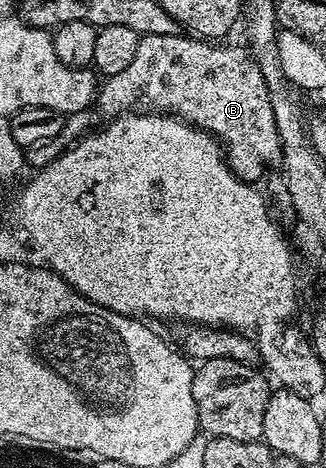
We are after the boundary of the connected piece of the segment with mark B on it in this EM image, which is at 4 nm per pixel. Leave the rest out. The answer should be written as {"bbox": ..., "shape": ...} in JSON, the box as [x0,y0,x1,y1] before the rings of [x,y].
{"bbox":[96,32,282,180],"shape":[[[183,32],[178,35],[148,35],[144,34],[139,37],[138,43],[136,44],[136,57],[129,62],[128,68],[124,68],[124,72],[116,72],[115,74],[109,75],[105,79],[106,82],[103,84],[101,83],[100,89],[97,91],[96,94],[96,107],[98,106],[98,110],[100,113],[103,114],[103,119],[109,120],[112,118],[119,117],[127,112],[134,112],[137,111],[139,108],[153,108],[155,111],[161,112],[163,114],[172,114],[175,118],[181,118],[183,122],[190,123],[191,126],[199,126],[200,129],[206,130],[209,132],[209,134],[213,134],[215,138],[218,139],[219,143],[224,147],[224,153],[226,155],[226,161],[230,163],[230,169],[233,171],[233,173],[237,174],[239,178],[243,180],[256,180],[254,178],[258,178],[261,176],[262,173],[265,172],[266,169],[269,168],[269,166],[277,167],[279,165],[281,156],[282,156],[282,145],[280,144],[280,140],[278,139],[278,129],[276,128],[276,116],[273,115],[272,110],[272,100],[270,99],[270,93],[268,92],[268,84],[266,83],[266,80],[264,76],[262,75],[262,69],[258,66],[257,60],[254,58],[254,55],[250,52],[249,49],[245,45],[241,46],[220,46],[224,44],[219,44],[217,41],[214,40],[207,40],[203,37],[199,36],[191,36],[189,33]]]}

